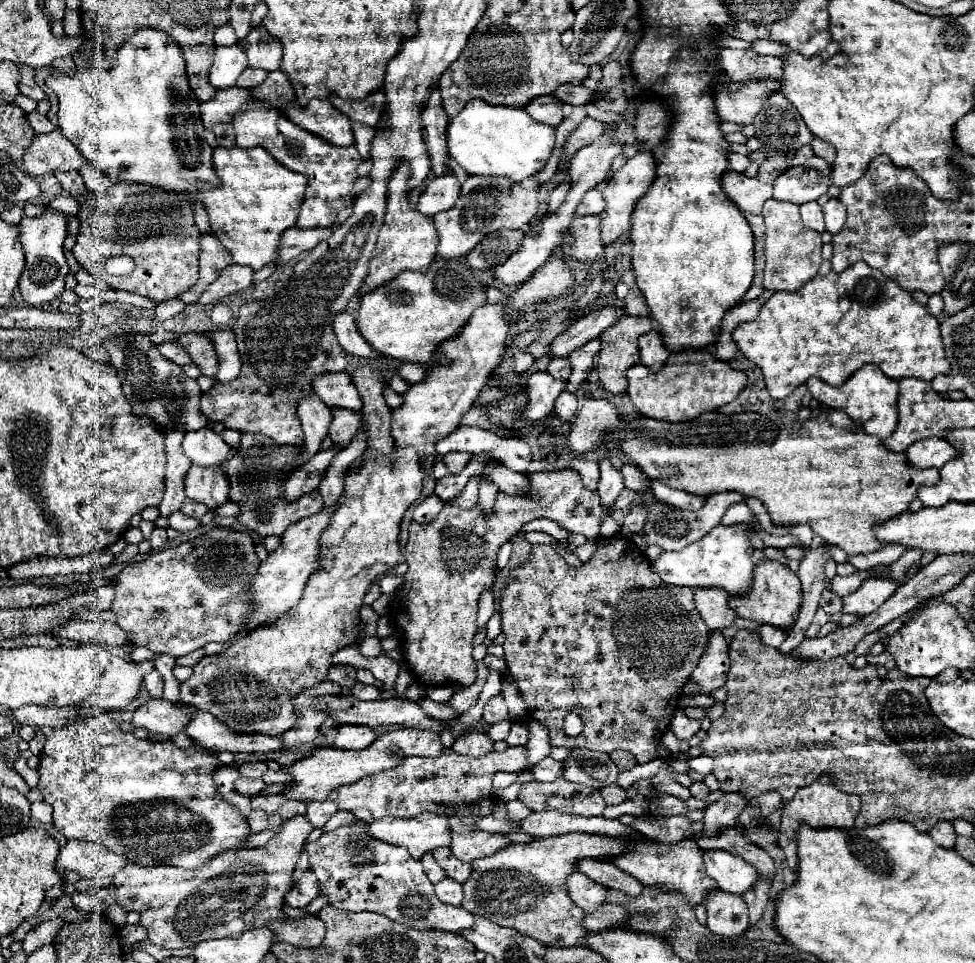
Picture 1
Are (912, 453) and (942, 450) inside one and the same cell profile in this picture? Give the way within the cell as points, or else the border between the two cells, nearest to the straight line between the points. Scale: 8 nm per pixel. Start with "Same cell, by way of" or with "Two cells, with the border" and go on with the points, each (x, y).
Same cell, by way of (932, 460)

